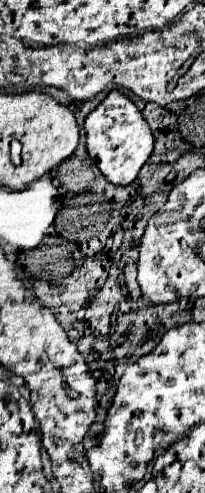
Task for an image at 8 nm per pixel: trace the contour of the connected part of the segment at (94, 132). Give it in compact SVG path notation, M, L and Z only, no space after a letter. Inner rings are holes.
M110 91L108 97L86 117L84 129L88 155L98 165L102 175L114 185L130 185L150 157L154 143L152 131L140 109L120 91Z

